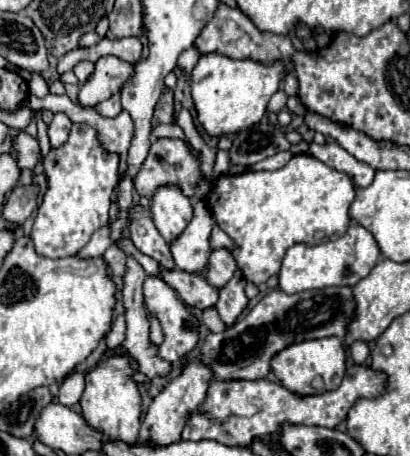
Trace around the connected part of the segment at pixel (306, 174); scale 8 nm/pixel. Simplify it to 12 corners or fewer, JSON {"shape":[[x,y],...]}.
{"shape":[[302,153],[204,201],[260,285],[294,243],[344,235],[356,187]]}

